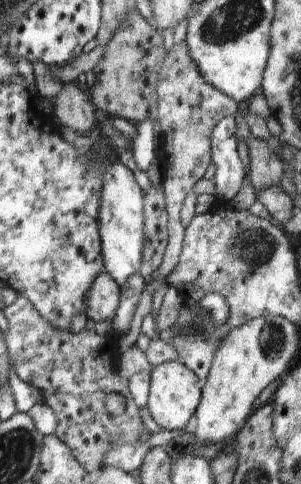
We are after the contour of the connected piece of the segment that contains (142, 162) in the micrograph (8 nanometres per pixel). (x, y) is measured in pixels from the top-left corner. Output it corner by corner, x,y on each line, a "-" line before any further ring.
154,119
136,122
137,135
130,140
133,142
130,150
133,152
135,165
137,169
144,172
151,166
152,161
157,158
157,145
155,144
156,140
153,128
155,123

